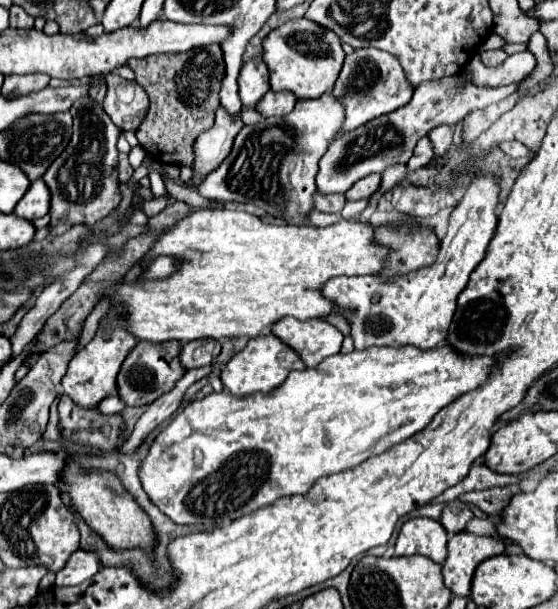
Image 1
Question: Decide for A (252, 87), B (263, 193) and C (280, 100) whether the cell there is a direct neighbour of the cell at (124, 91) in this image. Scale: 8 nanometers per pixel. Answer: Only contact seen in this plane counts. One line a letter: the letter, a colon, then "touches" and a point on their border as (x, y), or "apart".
A: apart
B: apart
C: apart

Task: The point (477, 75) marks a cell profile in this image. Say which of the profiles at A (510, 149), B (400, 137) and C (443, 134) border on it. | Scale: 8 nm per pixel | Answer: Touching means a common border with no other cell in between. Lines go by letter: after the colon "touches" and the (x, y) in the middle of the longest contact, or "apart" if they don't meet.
A: apart
B: touches (486, 86)
C: apart

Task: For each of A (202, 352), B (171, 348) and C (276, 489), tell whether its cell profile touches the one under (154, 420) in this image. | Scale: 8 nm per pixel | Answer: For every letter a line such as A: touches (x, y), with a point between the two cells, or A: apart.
A: touches (199, 367)
B: touches (168, 390)
C: touches (175, 413)

